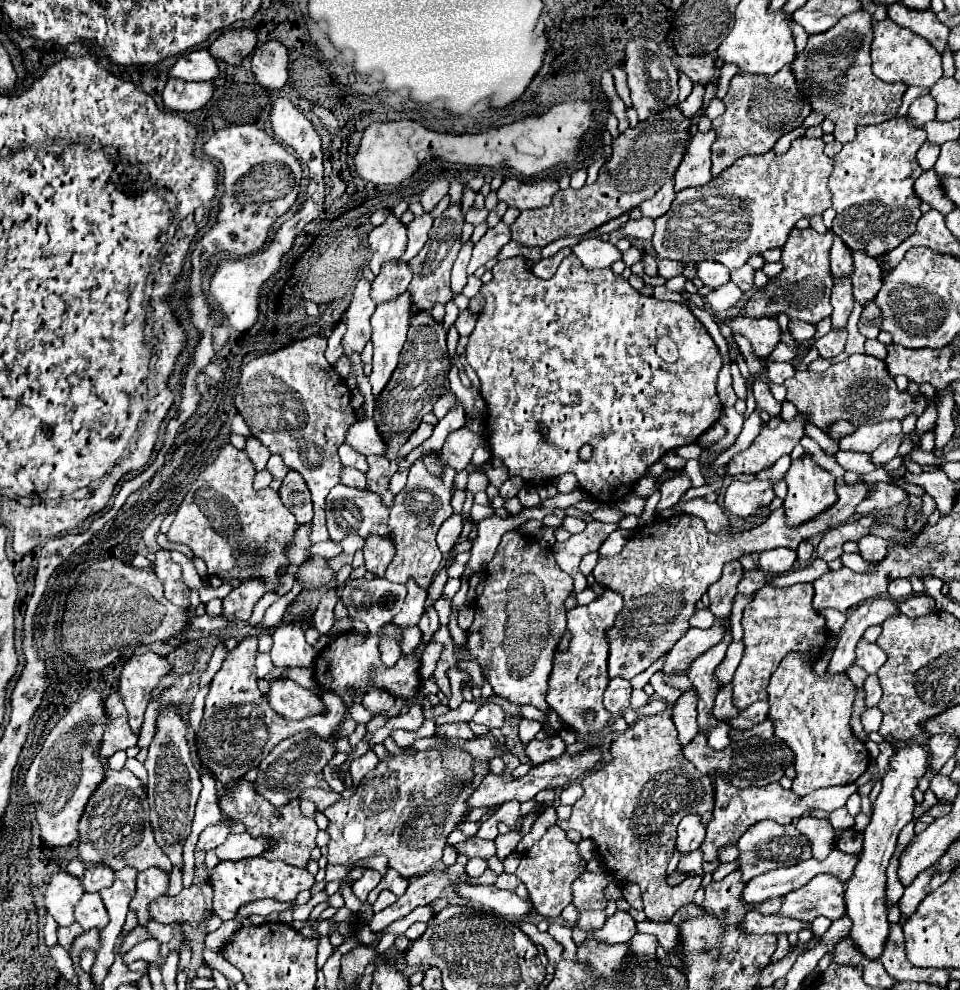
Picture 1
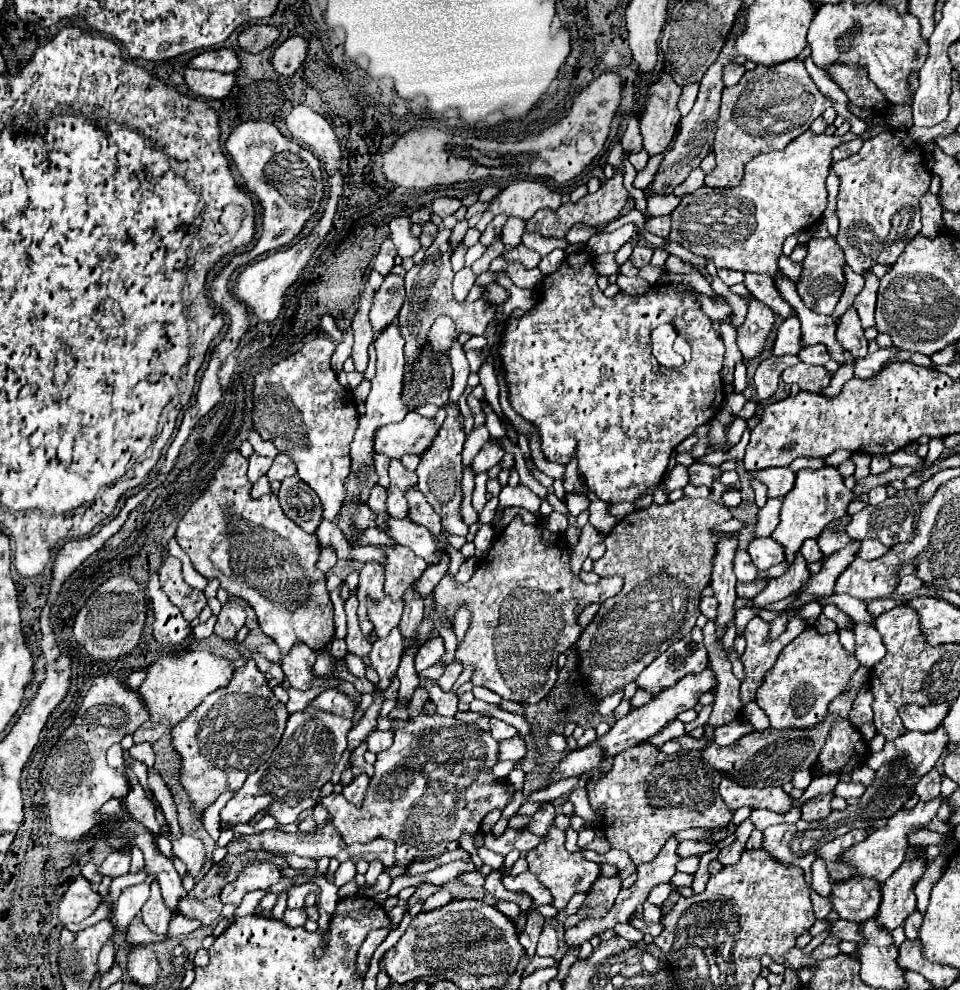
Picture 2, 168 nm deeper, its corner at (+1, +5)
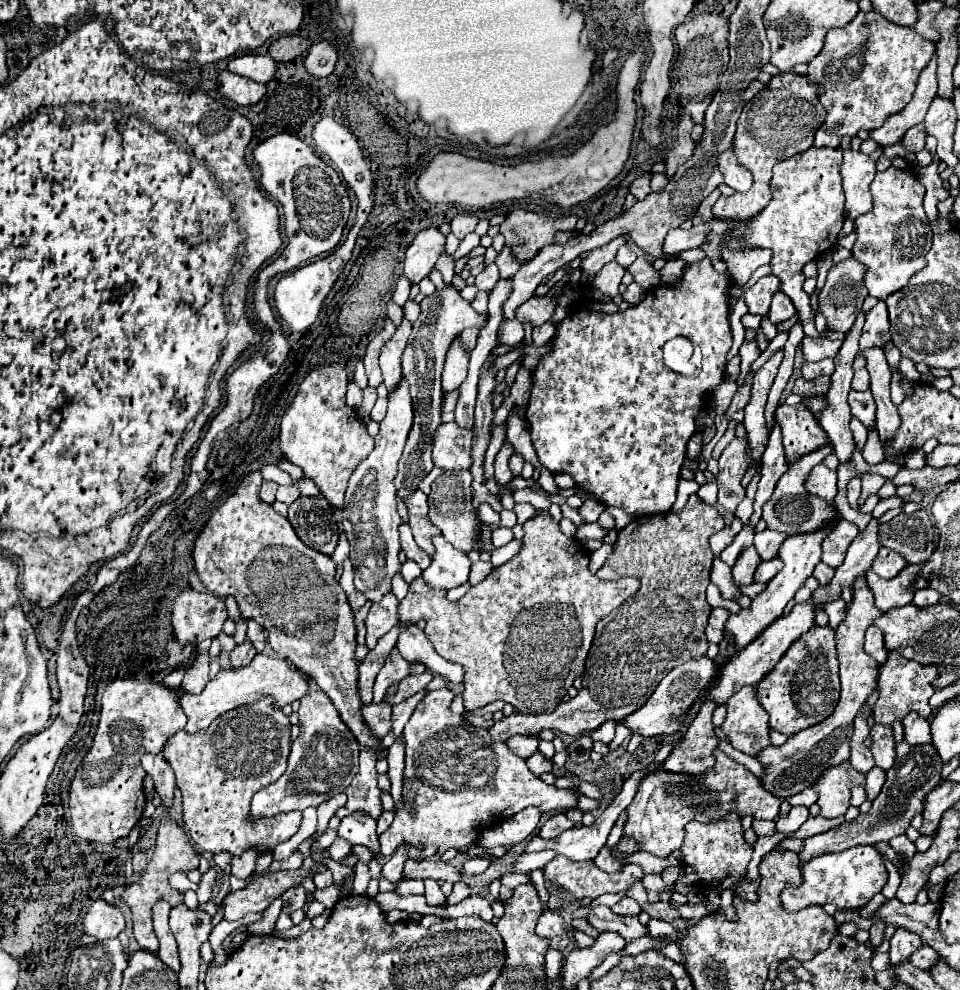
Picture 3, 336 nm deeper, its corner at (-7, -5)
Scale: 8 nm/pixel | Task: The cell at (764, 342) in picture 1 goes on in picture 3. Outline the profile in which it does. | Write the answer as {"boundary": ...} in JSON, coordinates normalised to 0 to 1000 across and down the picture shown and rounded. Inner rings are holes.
{"boundary":[[[836,341],[836,360],[841,366],[851,366],[857,362],[870,362],[872,354],[876,352],[876,343],[864,343],[864,341]]]}

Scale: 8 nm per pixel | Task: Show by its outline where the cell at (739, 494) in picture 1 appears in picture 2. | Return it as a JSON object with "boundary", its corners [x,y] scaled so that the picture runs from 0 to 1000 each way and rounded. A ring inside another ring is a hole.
{"boundary":[[[797,473],[793,477],[784,477],[784,483],[799,491],[799,503],[816,503],[828,489],[828,477],[822,473]]]}

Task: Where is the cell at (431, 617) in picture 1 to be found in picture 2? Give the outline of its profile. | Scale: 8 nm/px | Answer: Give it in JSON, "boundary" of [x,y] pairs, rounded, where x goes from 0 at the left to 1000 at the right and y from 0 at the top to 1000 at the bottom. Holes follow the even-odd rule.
{"boundary":[[[459,642],[447,644],[447,646],[436,655],[436,659],[434,659],[434,665],[432,665],[432,675],[434,675],[434,679],[451,673],[451,671],[461,663],[461,659],[464,659],[464,653],[461,653]]]}

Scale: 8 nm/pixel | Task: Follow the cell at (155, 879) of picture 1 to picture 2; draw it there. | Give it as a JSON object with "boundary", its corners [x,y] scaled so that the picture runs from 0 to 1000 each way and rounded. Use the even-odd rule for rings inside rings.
{"boundary":[[[164,889],[157,891],[157,905],[151,911],[151,917],[147,917],[149,923],[149,931],[155,939],[164,941],[164,943],[174,943],[174,933],[178,929],[178,919],[172,917],[172,911],[168,909],[168,897],[164,893]]]}

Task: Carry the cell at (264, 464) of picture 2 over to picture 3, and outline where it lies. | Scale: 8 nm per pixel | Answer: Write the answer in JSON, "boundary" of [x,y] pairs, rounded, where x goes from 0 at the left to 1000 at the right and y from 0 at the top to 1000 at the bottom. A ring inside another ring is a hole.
{"boundary":[[[276,485],[274,491],[272,491],[272,505],[278,507],[278,509],[284,509],[286,507],[286,497],[289,497],[289,489]]]}

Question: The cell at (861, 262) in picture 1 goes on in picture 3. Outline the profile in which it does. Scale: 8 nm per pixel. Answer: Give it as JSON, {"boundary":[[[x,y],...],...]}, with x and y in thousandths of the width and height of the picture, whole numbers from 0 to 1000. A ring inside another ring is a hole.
{"boundary":[[[916,305],[916,307],[903,317],[895,352],[897,352],[897,354],[918,352],[918,349],[924,347],[926,343],[928,343],[928,335],[926,335],[924,309],[922,309],[922,305]]]}

